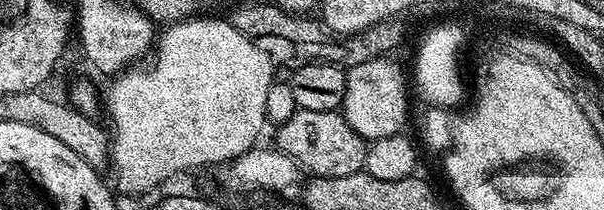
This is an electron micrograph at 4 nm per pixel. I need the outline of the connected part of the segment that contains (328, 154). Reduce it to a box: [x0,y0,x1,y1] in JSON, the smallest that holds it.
[274,110,368,178]

